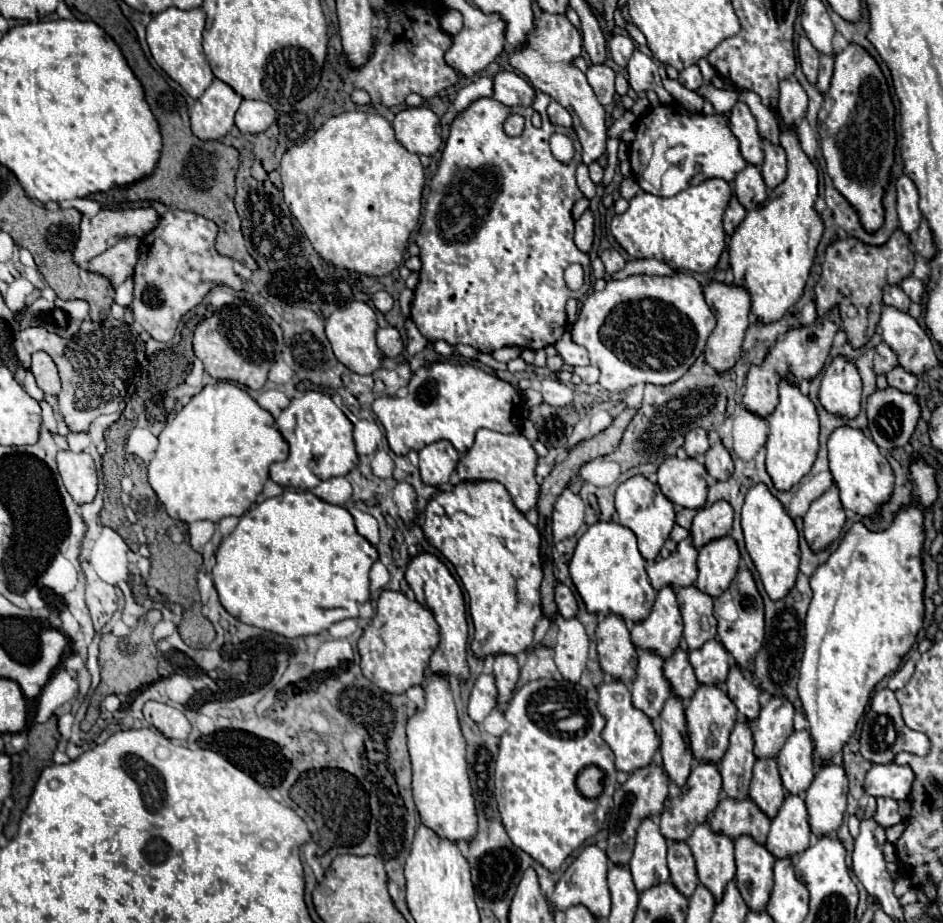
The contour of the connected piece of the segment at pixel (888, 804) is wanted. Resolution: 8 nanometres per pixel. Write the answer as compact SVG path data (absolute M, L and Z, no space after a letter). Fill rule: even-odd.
M877 798L877 814L875 814L875 818L885 828L895 826L897 822L901 822L899 802L893 800L893 798Z

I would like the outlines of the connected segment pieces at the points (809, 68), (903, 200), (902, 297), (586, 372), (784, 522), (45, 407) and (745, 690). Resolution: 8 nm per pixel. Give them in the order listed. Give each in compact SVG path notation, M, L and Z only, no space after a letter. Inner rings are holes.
M801 36L797 50L799 50L799 62L803 68L803 74L807 76L807 80L811 84L815 84L817 82L817 68L819 68L819 52L813 48L809 38L805 38L805 36Z
M899 176L895 186L897 186L897 212L899 212L901 230L911 236L919 228L923 218L919 210L919 194L915 184L907 176Z
M887 286L883 290L883 304L893 306L893 308L897 308L901 312L909 312L911 300L909 300L909 296L899 286Z
M575 366L573 372L579 374L585 384L595 384L599 380L599 370L595 366Z
M757 484L747 492L741 510L741 526L745 536L745 548L761 576L765 592L773 602L785 598L795 586L799 574L799 534L791 516L785 512L781 502L767 490L765 484Z
M41 400L39 406L41 406L41 410L43 410L43 424L45 424L51 432L55 432L55 416L53 416L53 408L51 408L45 400Z
M731 664L729 676L727 676L727 696L731 702L737 706L737 710L747 718L747 720L757 720L759 716L759 688L737 670L737 664Z

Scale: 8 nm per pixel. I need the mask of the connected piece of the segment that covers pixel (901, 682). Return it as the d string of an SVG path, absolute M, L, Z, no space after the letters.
M903 662L903 666L889 678L889 684L887 684L887 686L889 686L891 690L903 688L903 686L911 680L913 670L915 670L915 662Z

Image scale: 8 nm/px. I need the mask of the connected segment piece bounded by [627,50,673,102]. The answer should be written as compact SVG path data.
M635 50L631 60L629 60L629 84L633 90L637 92L645 92L645 90L655 90L661 98L661 102L671 102L671 94L665 92L663 84L661 84L661 76L657 72L657 64L653 62L651 56L645 56L643 52Z

